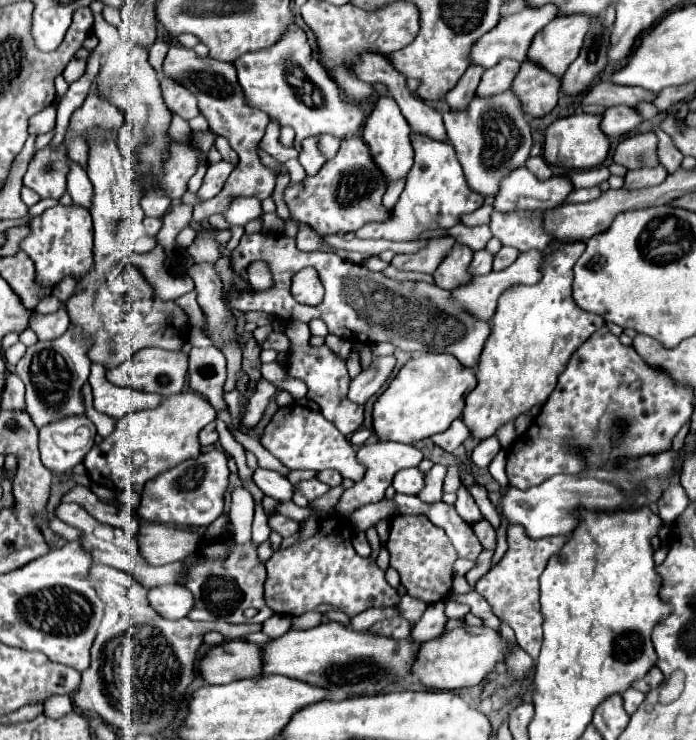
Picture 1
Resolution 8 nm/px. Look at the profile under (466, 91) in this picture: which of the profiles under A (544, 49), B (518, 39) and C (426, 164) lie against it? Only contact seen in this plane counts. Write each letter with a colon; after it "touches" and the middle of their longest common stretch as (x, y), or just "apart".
A: apart
B: touches (478, 65)
C: apart

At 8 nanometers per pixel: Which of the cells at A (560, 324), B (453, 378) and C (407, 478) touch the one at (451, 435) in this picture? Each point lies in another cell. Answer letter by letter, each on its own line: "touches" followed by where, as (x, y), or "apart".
A: touches (467, 426)
B: touches (447, 427)
C: apart

